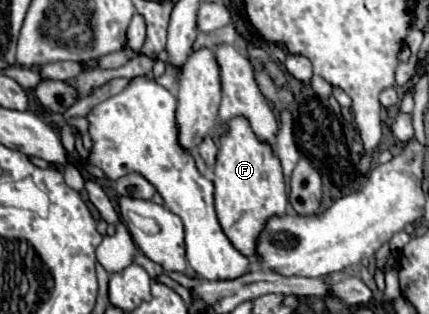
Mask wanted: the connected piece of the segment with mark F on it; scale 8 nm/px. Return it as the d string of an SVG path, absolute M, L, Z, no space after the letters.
M232 117L226 125L226 133L218 141L214 165L214 205L226 237L238 251L250 257L256 253L256 239L266 219L272 215L286 215L288 195L282 165L272 145L256 137L246 117Z

